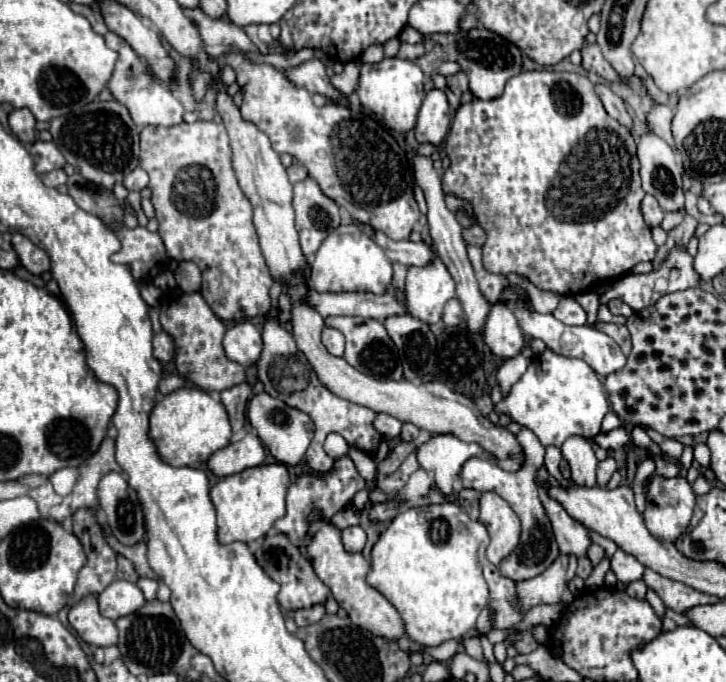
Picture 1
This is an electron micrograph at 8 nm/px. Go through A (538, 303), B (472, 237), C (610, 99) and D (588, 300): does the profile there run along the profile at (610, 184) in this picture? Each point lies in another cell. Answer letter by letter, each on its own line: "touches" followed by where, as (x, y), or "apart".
A: touches (535, 285)
B: touches (483, 231)
C: touches (606, 111)
D: touches (585, 291)

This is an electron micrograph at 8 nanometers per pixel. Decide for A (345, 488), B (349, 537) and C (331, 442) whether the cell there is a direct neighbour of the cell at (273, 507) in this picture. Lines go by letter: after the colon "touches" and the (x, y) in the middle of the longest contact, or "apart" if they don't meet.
A: touches (284, 506)
B: apart
C: apart

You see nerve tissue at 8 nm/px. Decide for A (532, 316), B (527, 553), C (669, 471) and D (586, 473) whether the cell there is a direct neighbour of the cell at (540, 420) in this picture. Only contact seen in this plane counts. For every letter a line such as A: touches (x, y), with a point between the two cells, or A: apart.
A: touches (576, 358)
B: touches (535, 435)
C: apart
D: touches (576, 435)

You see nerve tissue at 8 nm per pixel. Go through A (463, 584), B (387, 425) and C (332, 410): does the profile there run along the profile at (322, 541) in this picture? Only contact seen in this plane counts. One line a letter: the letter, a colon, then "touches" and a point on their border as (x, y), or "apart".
A: touches (384, 596)
B: apart
C: apart

